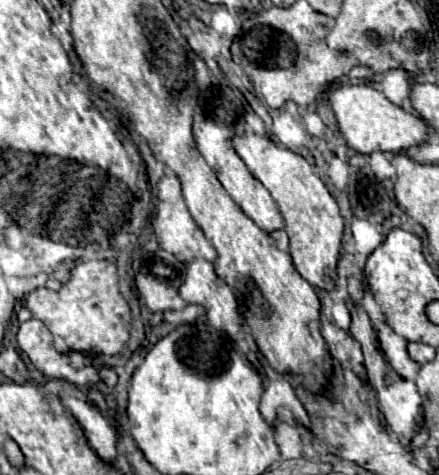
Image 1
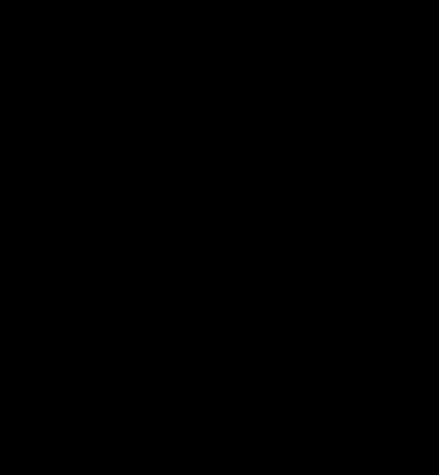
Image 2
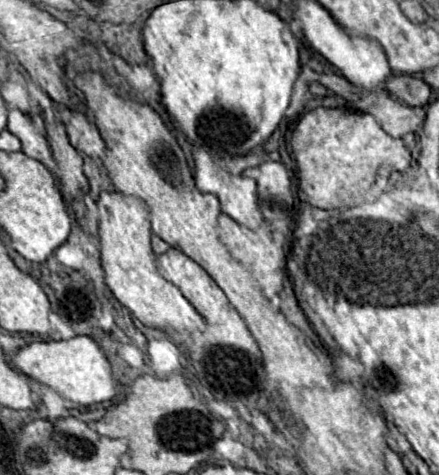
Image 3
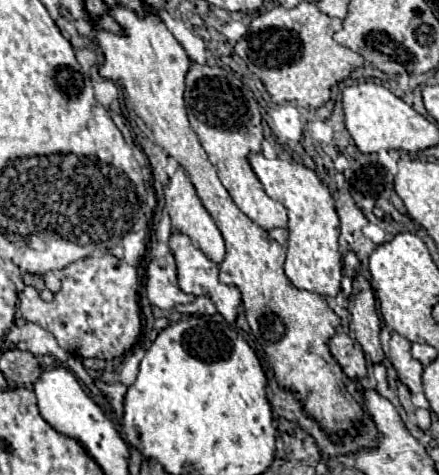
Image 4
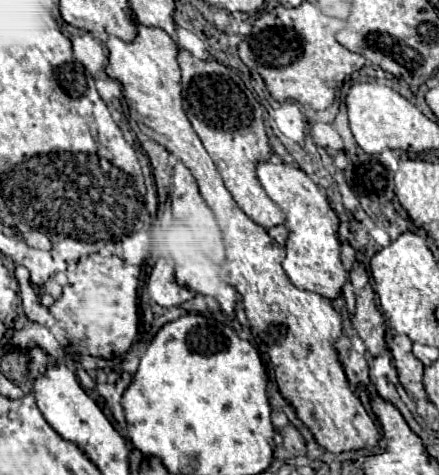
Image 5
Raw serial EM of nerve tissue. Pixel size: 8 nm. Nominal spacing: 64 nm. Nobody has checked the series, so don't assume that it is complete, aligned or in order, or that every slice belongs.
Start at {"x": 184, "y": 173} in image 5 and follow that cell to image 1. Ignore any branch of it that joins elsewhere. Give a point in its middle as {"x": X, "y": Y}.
{"x": 177, "y": 234}

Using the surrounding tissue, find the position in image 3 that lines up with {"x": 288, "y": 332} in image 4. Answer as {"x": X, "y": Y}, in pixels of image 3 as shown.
{"x": 143, "y": 150}

